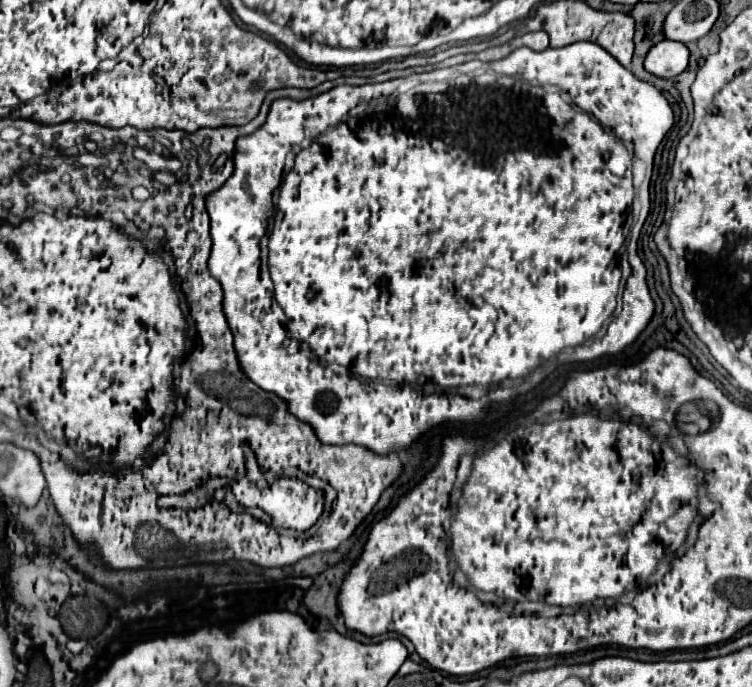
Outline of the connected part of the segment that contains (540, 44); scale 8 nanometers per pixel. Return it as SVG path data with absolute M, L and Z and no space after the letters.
M541 30L539 32L529 32L529 34L521 36L521 46L527 46L531 50L541 52L541 50L545 50L549 46L549 36L545 32L541 32Z

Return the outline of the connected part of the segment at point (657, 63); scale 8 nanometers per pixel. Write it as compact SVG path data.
M661 40L645 58L645 70L659 78L675 78L687 68L689 50L681 42Z

